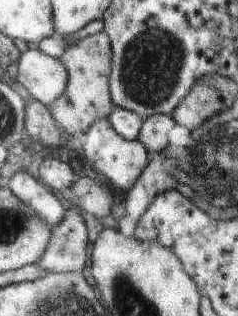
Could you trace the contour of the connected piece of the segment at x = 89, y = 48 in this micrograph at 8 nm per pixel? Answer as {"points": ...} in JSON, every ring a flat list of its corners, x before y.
{"points":[[99,31,95,35,87,36,74,44,68,45,63,55,60,56,69,76,69,81,65,93,59,95,55,99,55,103,48,109,58,127,67,135,75,134,77,131,85,134,99,117,110,117,109,71,112,68,112,55,109,36,105,31]]}

